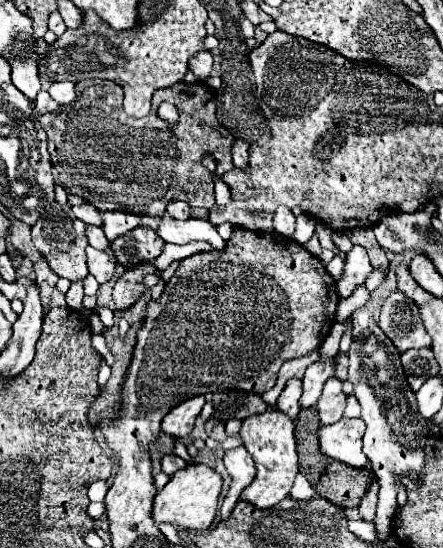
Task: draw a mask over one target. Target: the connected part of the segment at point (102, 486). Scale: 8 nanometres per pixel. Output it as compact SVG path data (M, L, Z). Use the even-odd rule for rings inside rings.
M98 480L98 482L90 484L90 488L88 488L88 498L90 498L92 502L94 502L94 500L104 500L108 488L110 488L110 482L106 482L106 480Z

